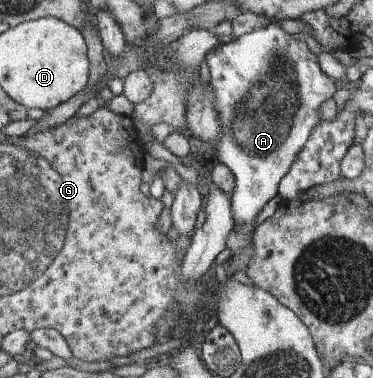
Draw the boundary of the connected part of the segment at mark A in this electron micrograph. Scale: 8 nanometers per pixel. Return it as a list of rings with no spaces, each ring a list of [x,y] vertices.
[[[269,24],[266,27],[261,27],[260,29],[254,29],[250,33],[235,39],[231,43],[221,43],[217,46],[207,57],[207,63],[209,66],[210,80],[209,84],[216,95],[216,109],[220,115],[220,125],[222,125],[222,135],[220,135],[220,145],[216,149],[214,160],[216,162],[221,162],[227,167],[230,167],[232,173],[234,173],[236,187],[234,187],[234,194],[232,196],[232,206],[234,209],[234,219],[236,219],[236,225],[234,231],[230,233],[228,237],[227,248],[231,252],[231,259],[229,260],[229,272],[233,271],[244,271],[246,272],[246,267],[248,266],[248,261],[252,257],[252,247],[250,233],[254,229],[254,219],[258,215],[260,208],[268,202],[272,197],[278,193],[279,182],[283,180],[287,173],[291,169],[291,165],[294,163],[296,157],[300,152],[303,151],[303,147],[307,144],[310,139],[312,132],[315,128],[318,128],[320,123],[318,123],[318,105],[328,99],[332,93],[334,93],[334,85],[332,85],[333,79],[322,73],[316,55],[310,53],[309,49],[306,47],[304,41],[294,39],[292,35],[284,33],[277,24]]]

